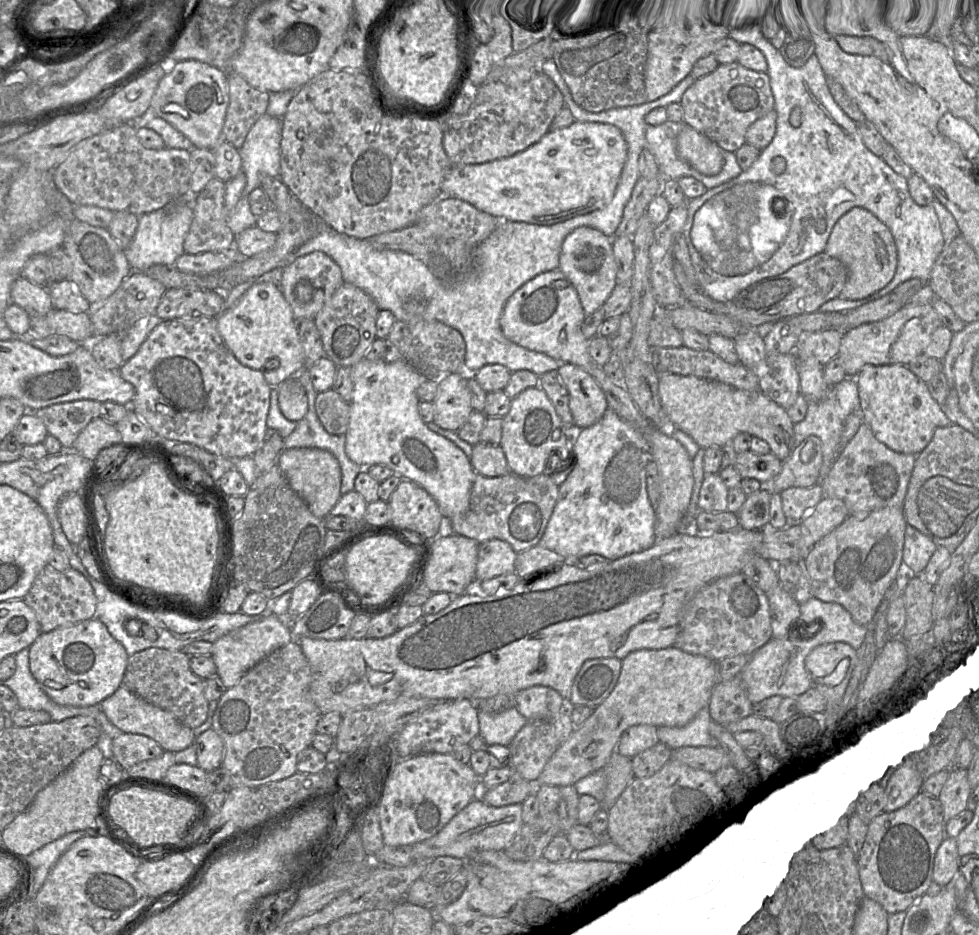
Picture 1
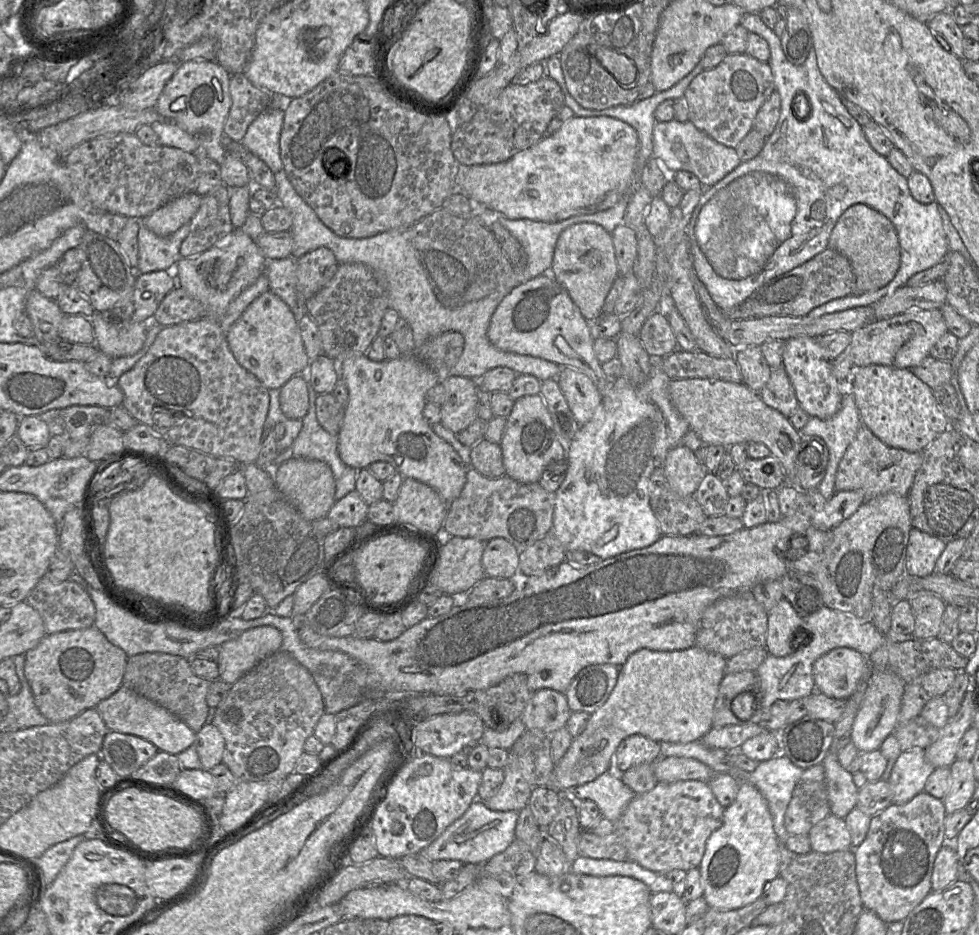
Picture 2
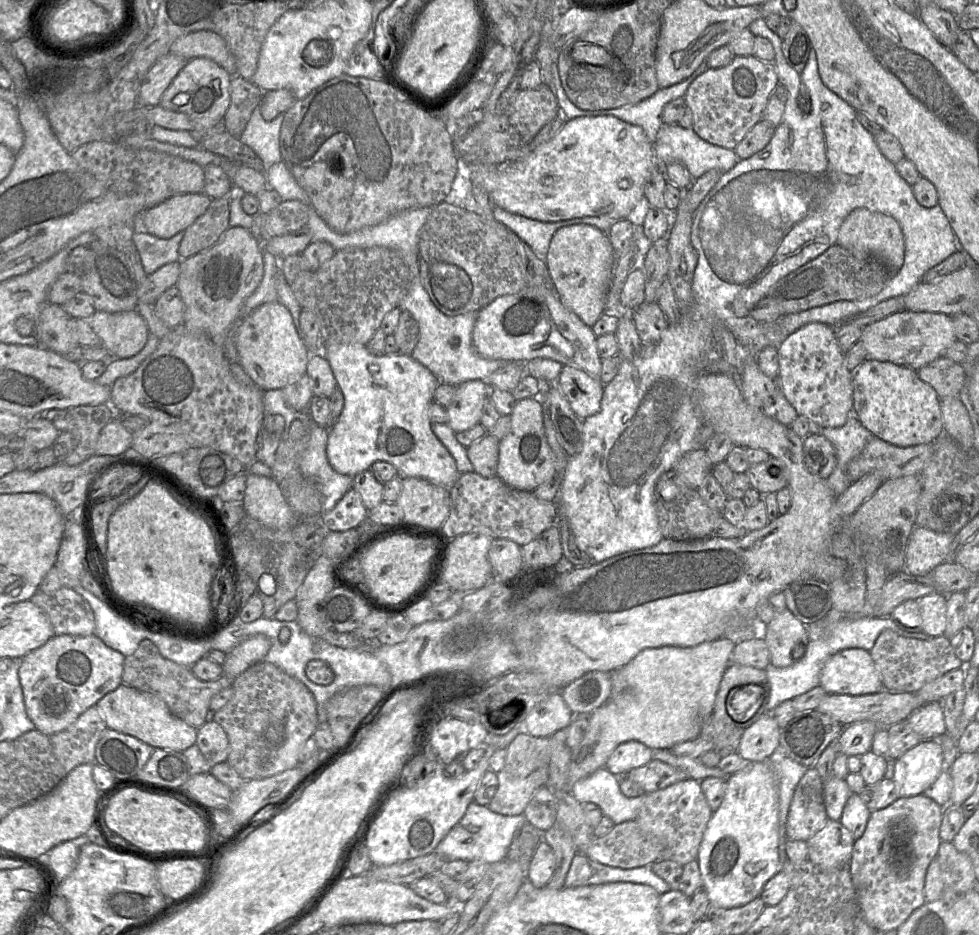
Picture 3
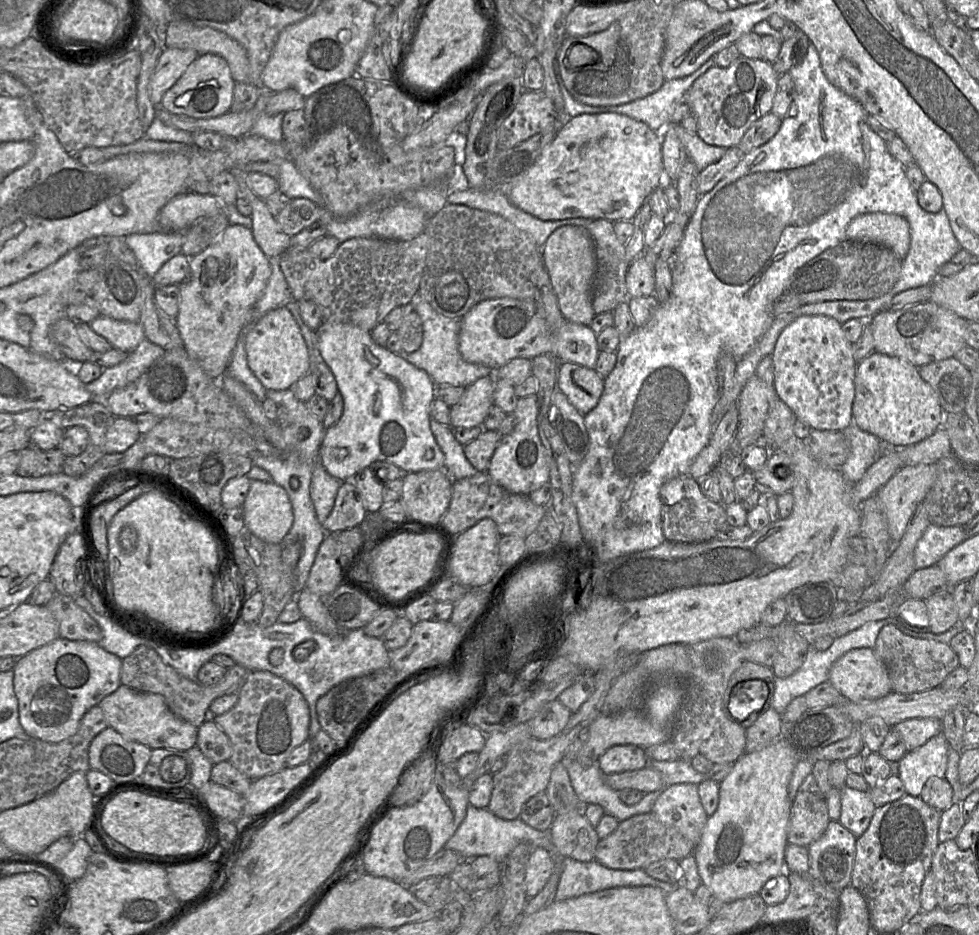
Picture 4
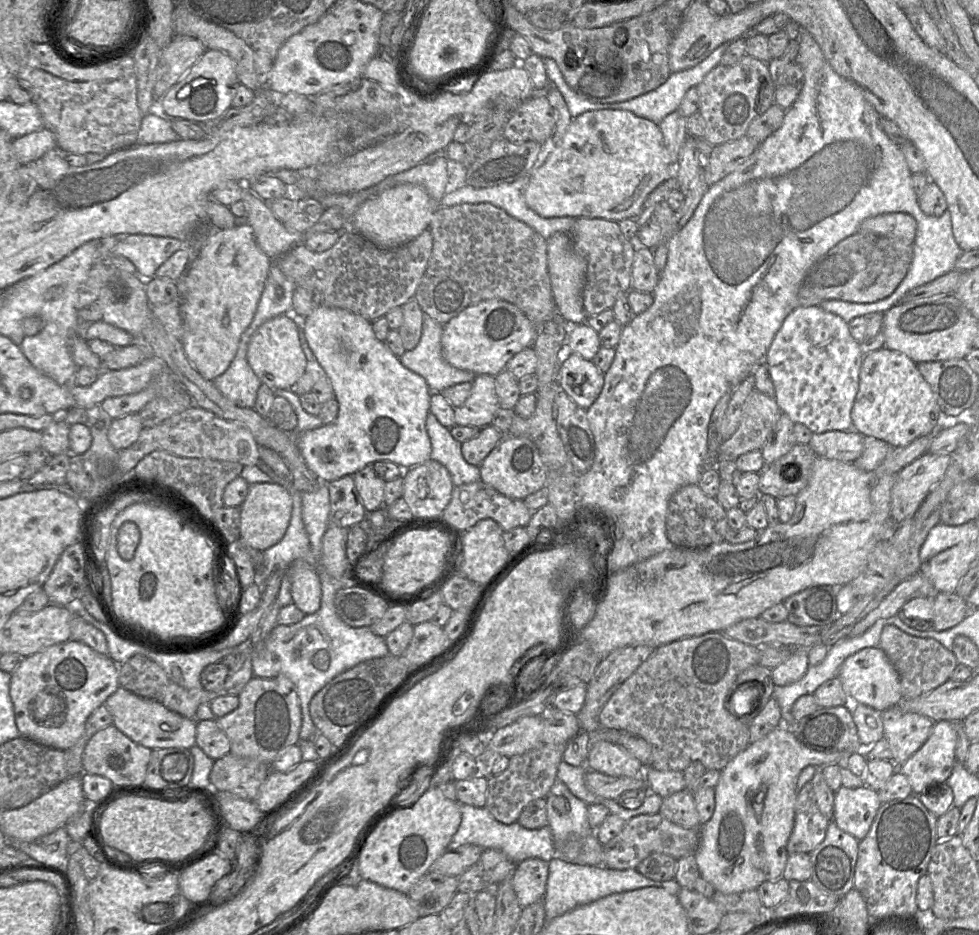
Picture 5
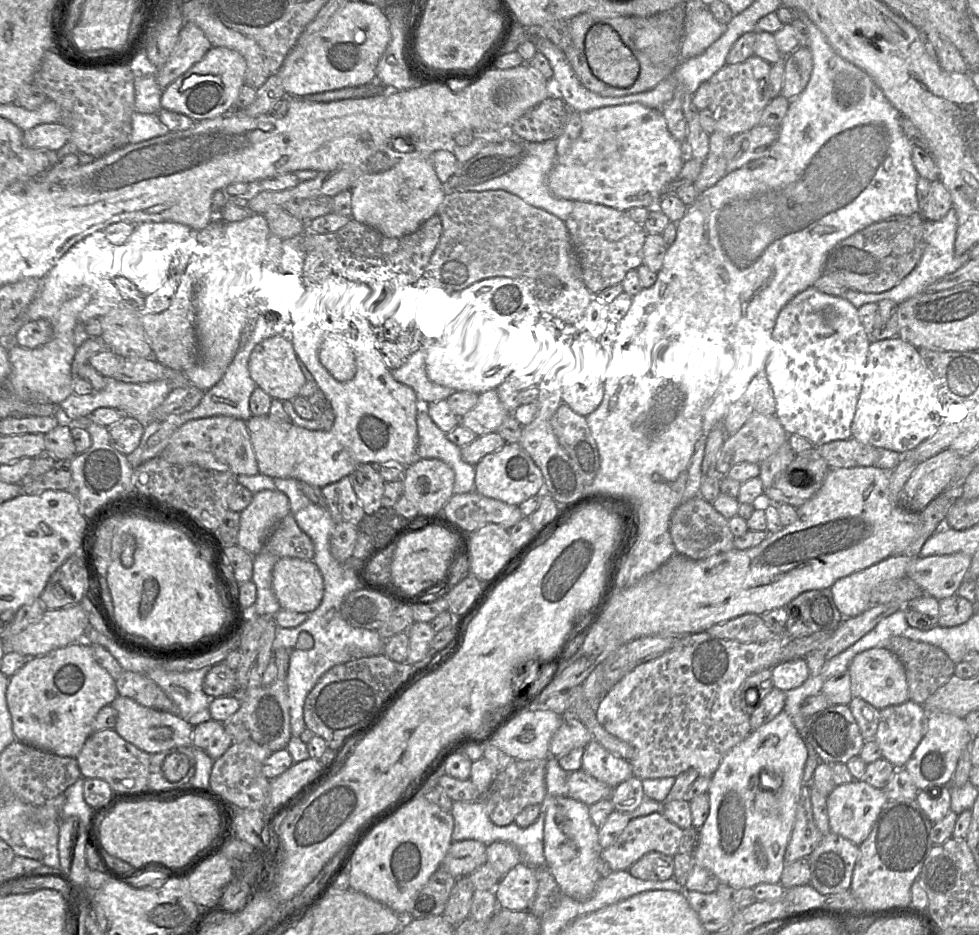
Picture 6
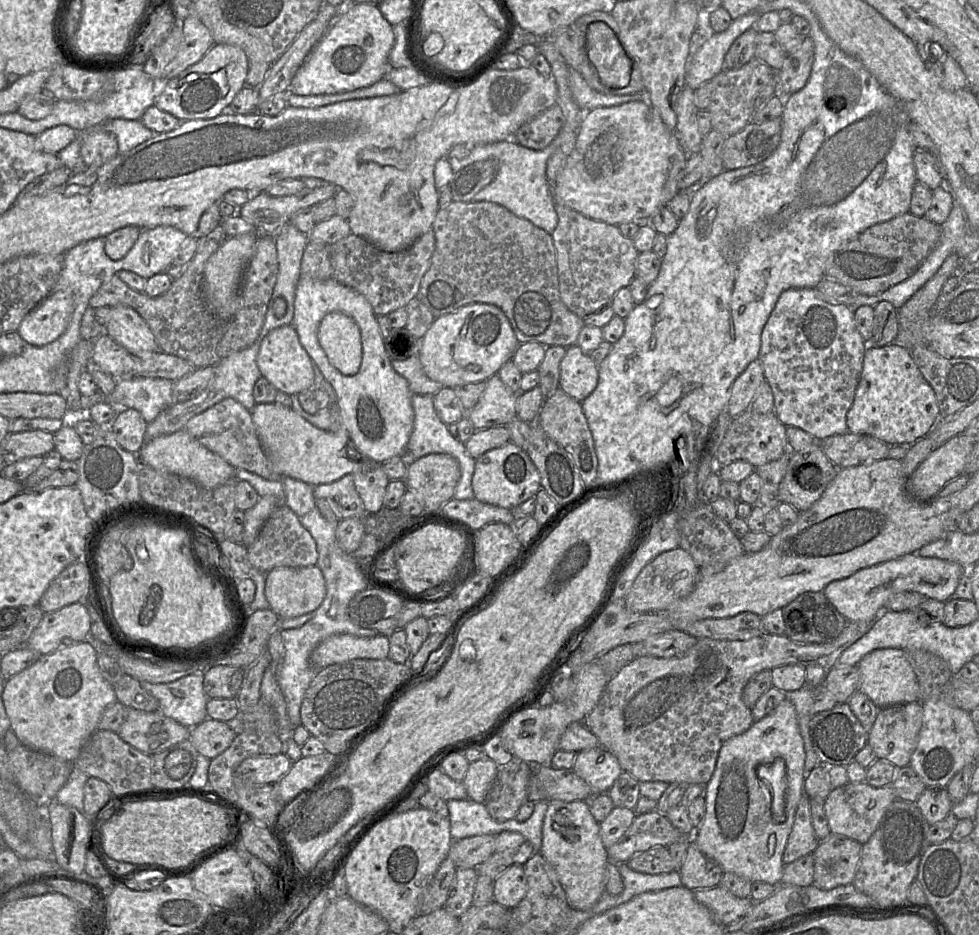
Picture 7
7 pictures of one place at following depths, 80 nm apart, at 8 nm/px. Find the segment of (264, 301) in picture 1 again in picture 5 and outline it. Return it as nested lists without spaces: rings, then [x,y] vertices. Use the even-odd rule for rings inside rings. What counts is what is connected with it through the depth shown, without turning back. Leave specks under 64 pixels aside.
[[[283,314],[263,323],[249,340],[247,361],[255,375],[271,390],[293,389],[307,367],[295,316]]]

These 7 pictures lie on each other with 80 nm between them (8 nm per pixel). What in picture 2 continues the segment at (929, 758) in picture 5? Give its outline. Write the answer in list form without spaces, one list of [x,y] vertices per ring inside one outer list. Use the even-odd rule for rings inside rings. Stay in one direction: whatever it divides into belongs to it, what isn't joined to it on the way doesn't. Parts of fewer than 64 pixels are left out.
[[[924,750],[903,751],[895,760],[887,780],[892,790],[892,804],[905,804],[924,790],[928,777],[935,769],[926,759]]]

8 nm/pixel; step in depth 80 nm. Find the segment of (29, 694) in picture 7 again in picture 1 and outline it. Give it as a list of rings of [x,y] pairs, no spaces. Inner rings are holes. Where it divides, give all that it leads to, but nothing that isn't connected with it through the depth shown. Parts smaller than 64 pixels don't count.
[[[93,617],[41,633],[29,647],[30,672],[46,695],[62,706],[99,705],[121,687],[128,655],[107,627]]]

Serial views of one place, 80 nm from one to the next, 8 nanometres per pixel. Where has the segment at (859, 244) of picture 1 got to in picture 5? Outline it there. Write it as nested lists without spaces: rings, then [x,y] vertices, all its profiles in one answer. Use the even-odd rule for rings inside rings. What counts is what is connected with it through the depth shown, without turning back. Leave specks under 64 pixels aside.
[[[900,212],[867,218],[859,226],[858,232],[874,233],[913,245],[916,229],[915,219],[909,214]]]

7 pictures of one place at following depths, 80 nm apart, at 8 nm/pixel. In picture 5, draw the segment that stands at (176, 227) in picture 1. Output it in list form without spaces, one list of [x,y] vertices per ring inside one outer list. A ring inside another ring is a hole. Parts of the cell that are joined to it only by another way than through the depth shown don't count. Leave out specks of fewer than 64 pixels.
[[[133,234],[120,238],[113,256],[123,256],[137,269],[137,275],[149,280],[176,251],[186,248],[187,241],[171,237]]]

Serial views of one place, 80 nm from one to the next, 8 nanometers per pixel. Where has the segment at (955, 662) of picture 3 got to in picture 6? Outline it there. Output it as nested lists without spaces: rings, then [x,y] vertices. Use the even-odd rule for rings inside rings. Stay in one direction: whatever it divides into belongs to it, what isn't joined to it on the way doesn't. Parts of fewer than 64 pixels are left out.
[[[902,636],[890,639],[889,649],[902,663],[905,669],[909,700],[923,705],[924,702],[954,675],[956,664],[939,647],[925,642],[914,641]]]

